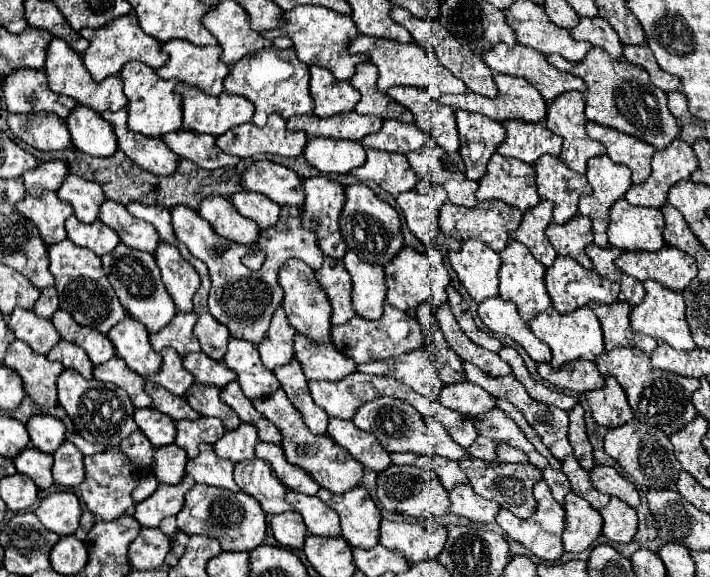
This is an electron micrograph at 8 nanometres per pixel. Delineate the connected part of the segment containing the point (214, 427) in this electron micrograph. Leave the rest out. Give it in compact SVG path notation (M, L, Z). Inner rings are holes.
M198 418L198 420L178 420L176 444L188 452L188 458L198 456L198 444L210 442L214 444L224 436L224 426L218 418Z

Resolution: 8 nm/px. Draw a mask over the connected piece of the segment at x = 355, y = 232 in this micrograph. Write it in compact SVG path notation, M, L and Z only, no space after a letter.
M352 184L346 188L346 204L340 216L340 232L348 248L368 264L386 266L388 260L392 262L404 246L398 212L382 202L366 184Z

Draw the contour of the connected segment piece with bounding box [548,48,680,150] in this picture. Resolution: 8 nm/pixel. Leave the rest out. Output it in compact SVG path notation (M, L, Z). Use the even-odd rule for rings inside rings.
M592 48L588 52L588 58L584 58L578 64L568 62L560 54L548 56L548 62L586 82L588 86L586 118L588 120L602 124L606 128L614 128L618 132L636 136L638 140L652 144L656 150L664 150L672 140L678 138L680 126L676 124L676 118L668 110L668 96L664 90L660 90L648 80L648 72L644 68L628 60L612 60L612 56L608 56L608 52L604 52L602 48Z

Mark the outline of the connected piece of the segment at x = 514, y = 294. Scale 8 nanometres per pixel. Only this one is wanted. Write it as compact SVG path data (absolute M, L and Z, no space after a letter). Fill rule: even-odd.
M508 240L506 248L500 252L500 258L502 258L502 266L500 266L500 272L498 272L498 278L500 278L500 296L504 300L510 300L516 304L518 308L518 314L530 322L536 314L544 312L546 308L550 308L550 296L546 292L546 266L540 264L530 252L528 248L524 248L520 242L516 240Z

